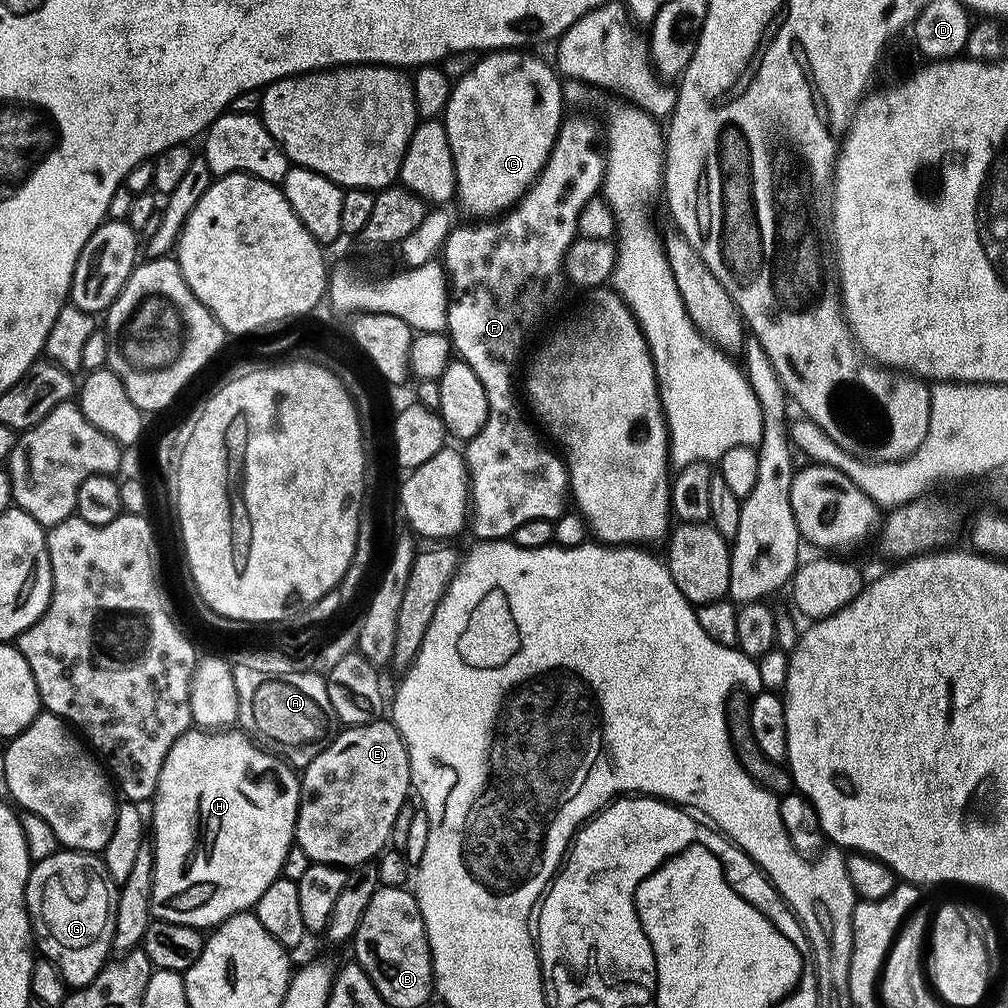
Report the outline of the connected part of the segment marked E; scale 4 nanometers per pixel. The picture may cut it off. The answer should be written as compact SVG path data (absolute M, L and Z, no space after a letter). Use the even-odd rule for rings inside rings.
M377 718L368 724L353 724L337 731L336 736L317 756L303 768L300 776L300 805L298 806L298 818L296 819L295 847L306 850L313 864L334 864L338 868L351 870L359 864L375 861L380 853L389 847L394 830L394 818L398 818L398 810L409 803L410 789L412 788L412 775L410 774L410 762L408 761L408 747L400 737L400 731L388 718Z

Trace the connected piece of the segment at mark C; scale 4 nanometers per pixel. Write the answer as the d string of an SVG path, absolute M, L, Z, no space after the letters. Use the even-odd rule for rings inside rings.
M492 50L481 55L479 62L466 74L466 78L452 85L450 102L446 106L442 123L456 171L455 199L472 218L496 218L515 208L528 193L528 187L538 179L552 153L560 126L566 119L565 93L561 77L551 67L547 68L528 50Z

